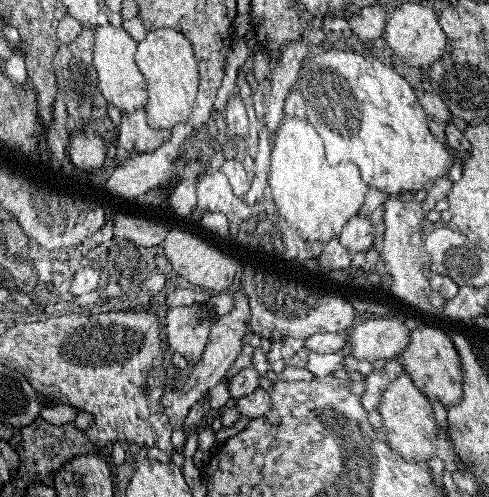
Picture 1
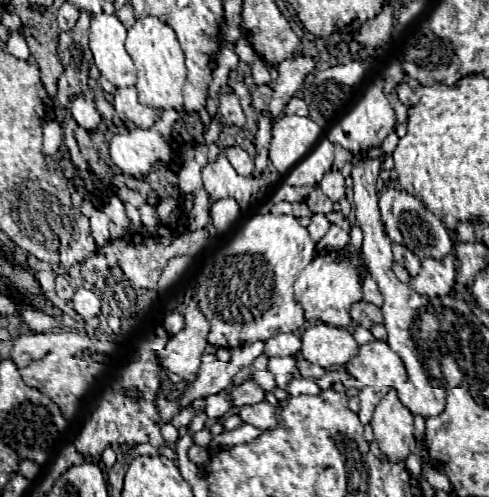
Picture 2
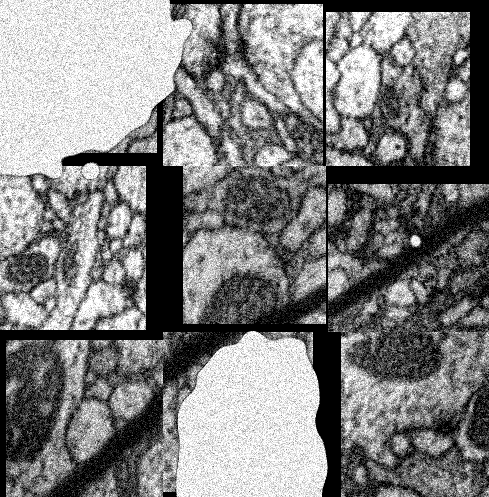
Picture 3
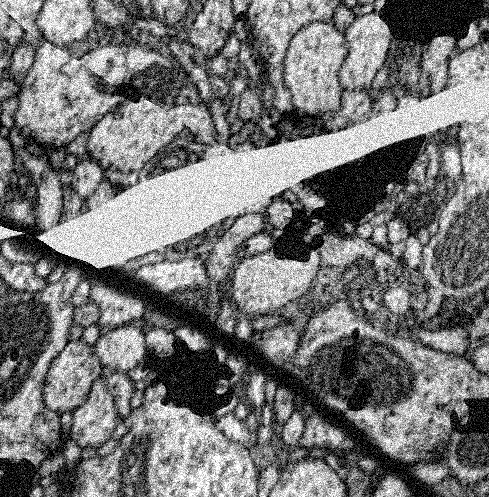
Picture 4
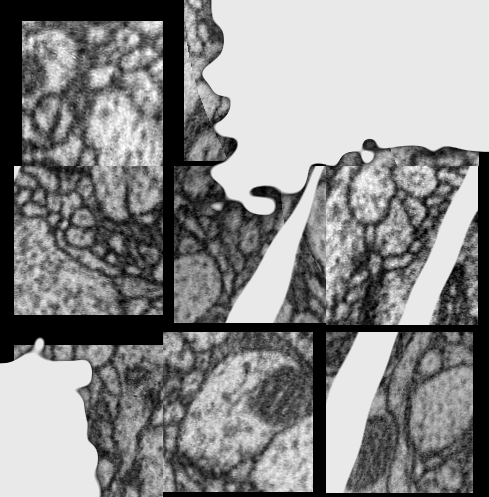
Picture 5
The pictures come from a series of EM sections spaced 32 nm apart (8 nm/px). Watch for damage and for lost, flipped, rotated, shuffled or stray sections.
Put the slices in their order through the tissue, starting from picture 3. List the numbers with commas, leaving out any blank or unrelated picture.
3, 1, 2, 4, 5

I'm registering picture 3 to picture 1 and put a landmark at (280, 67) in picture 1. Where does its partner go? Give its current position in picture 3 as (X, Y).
(192, 80)

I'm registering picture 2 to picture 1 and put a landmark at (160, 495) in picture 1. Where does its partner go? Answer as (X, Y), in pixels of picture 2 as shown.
(153, 490)

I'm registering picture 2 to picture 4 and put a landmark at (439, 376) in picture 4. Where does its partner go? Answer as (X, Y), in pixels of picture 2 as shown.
(82, 371)

